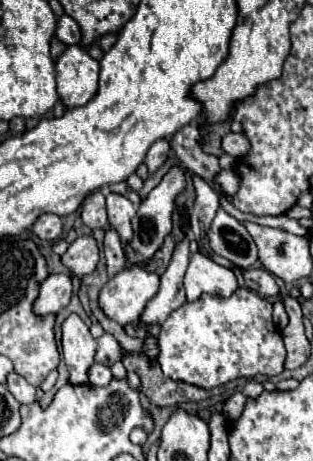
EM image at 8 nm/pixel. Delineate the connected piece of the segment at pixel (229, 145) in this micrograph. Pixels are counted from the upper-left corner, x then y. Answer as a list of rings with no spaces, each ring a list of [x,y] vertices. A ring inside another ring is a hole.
[[[230,132],[230,134],[226,134],[222,138],[222,144],[224,144],[224,152],[234,156],[234,158],[242,158],[250,150],[250,142],[248,142],[248,138],[244,134]]]

